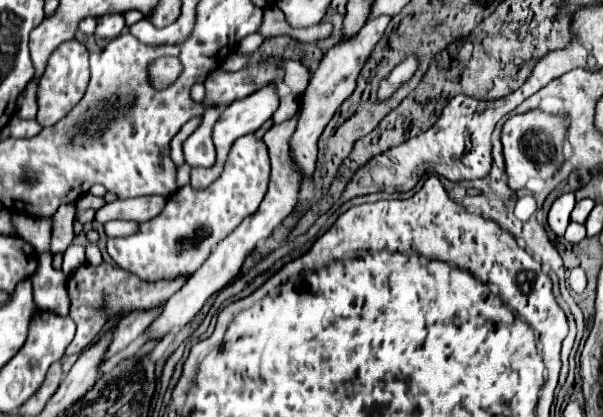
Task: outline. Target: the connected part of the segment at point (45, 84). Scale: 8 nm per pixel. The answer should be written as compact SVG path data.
M70 39L64 45L60 45L50 55L44 76L39 81L37 95L40 109L38 109L36 121L42 127L52 127L60 119L64 119L72 111L72 107L84 97L86 87L88 87L88 79L90 79L88 49L80 41L76 41L76 39Z

